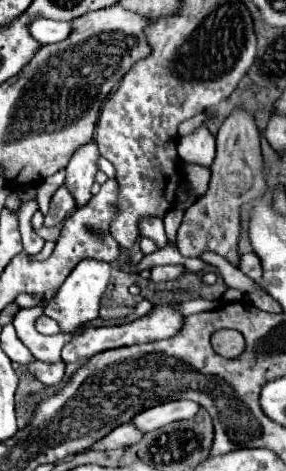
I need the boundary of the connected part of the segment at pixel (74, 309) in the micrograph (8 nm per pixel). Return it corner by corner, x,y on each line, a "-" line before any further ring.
84,259
76,265
76,269
68,275
64,285
60,287
58,295
44,307
44,315
54,319
60,327
60,333
74,333
80,325
92,321
98,317
98,307
100,307
100,297
104,295
108,281
110,281
112,267
110,263
104,261
94,261
94,259

